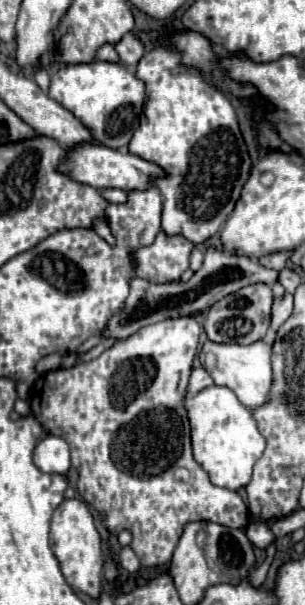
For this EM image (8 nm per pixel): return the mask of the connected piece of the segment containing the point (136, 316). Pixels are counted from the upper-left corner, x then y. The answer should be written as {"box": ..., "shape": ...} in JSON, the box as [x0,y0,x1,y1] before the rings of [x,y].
{"box":[100,247,278,341],"shape":[[[208,247],[202,267],[186,283],[184,281],[172,281],[172,283],[158,285],[158,283],[150,283],[146,279],[134,277],[130,281],[130,295],[126,297],[124,309],[110,317],[106,327],[100,331],[100,337],[120,341],[120,339],[128,339],[130,335],[134,335],[144,325],[152,325],[152,323],[172,319],[172,317],[200,315],[206,309],[210,309],[210,305],[220,301],[222,297],[226,297],[226,295],[230,295],[230,293],[234,293],[246,285],[254,285],[254,283],[272,285],[276,281],[276,277],[278,277],[278,271],[266,269],[250,257],[230,255],[230,253],[218,251],[216,247]]]}

